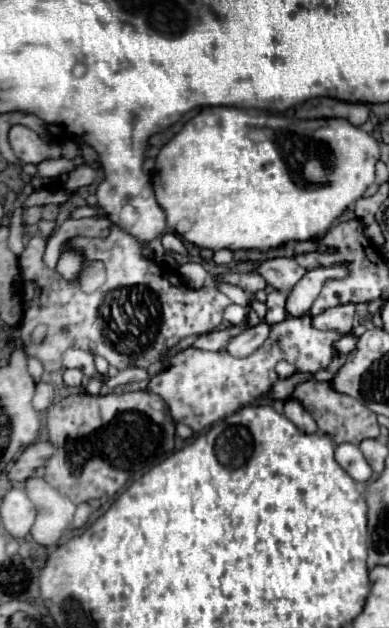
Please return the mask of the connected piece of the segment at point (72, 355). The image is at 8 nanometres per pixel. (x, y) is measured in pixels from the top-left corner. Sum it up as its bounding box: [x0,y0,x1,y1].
[62,348,102,380]

